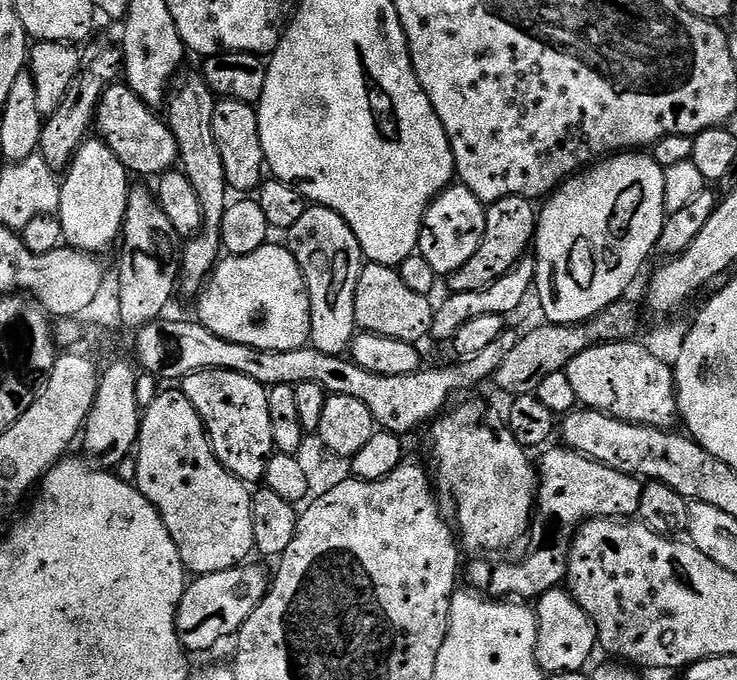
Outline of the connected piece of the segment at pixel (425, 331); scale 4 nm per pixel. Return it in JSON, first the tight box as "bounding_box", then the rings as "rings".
{"bounding_box":[354,263,433,344],"rings":[[[365,263],[354,298],[357,329],[416,344],[423,336],[427,337],[431,333],[433,311],[433,301],[422,294],[414,294],[414,290],[407,288],[396,268]]]}

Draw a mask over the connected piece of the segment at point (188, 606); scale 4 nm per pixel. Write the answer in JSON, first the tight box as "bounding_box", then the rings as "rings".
{"bounding_box":[176,566,270,652],"rings":[[[241,566],[222,570],[214,574],[196,576],[185,587],[182,602],[176,611],[176,629],[180,645],[185,652],[208,652],[215,644],[223,642],[227,636],[235,637],[240,627],[254,614],[256,607],[262,602],[270,587],[269,573],[260,568]]]}

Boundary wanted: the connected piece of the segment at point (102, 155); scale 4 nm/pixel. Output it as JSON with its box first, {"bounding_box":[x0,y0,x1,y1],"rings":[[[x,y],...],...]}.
{"bounding_box":[58,138,130,254],"rings":[[[88,138],[77,150],[62,176],[58,219],[64,231],[63,243],[79,252],[101,254],[121,239],[130,191],[130,173],[118,162],[114,150],[99,138]]]}

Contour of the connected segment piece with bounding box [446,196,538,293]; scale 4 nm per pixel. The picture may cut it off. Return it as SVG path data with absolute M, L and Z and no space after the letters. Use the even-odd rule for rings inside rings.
M521 196L502 198L498 202L487 205L486 208L486 234L482 238L482 246L462 270L454 270L446 277L447 291L477 292L502 278L516 267L523 256L529 255L536 238L536 222L538 208L533 201Z

